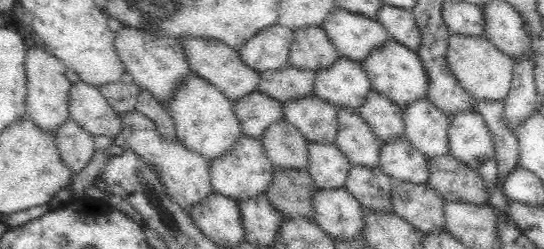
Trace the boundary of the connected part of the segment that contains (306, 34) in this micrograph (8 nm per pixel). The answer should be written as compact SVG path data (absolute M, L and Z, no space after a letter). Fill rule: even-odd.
M301 28L293 31L289 67L313 72L325 70L339 60L339 54L324 28Z

